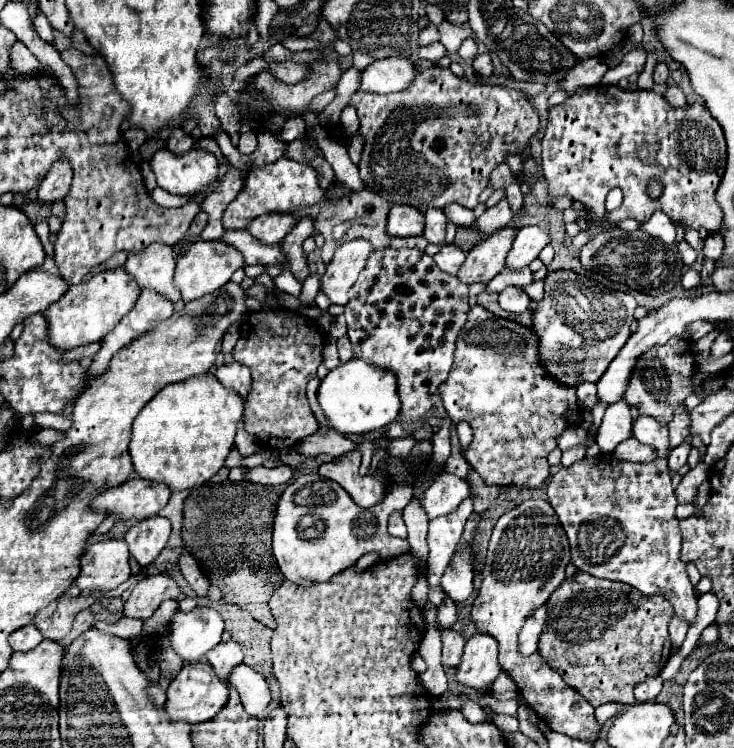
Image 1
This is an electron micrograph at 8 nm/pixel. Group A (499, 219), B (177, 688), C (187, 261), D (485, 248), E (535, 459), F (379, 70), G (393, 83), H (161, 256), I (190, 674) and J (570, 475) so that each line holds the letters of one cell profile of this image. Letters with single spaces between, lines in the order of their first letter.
A
B I
C
D
E
F G
H
J

